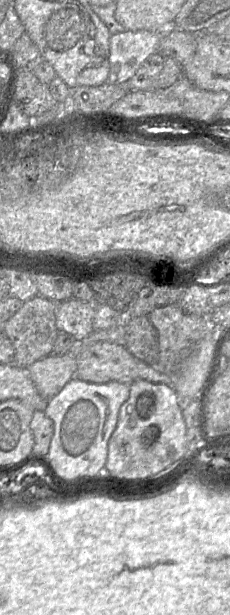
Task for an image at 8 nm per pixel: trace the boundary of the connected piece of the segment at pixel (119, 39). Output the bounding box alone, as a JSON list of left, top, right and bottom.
[108,30,161,85]

